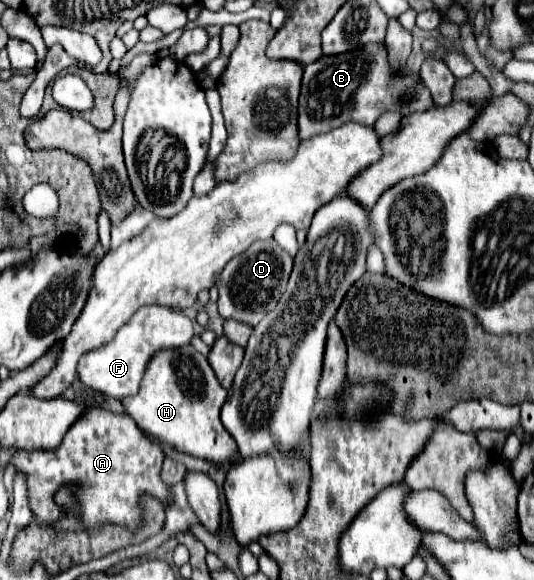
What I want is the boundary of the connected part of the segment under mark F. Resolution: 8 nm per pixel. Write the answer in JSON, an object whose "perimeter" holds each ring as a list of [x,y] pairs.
{"perimeter":[[[160,305],[142,307],[134,313],[134,317],[130,317],[126,325],[122,325],[122,329],[116,333],[116,337],[108,345],[102,345],[94,351],[86,351],[80,357],[78,379],[94,391],[100,391],[114,399],[124,399],[128,395],[138,393],[138,385],[142,381],[146,363],[156,351],[184,347],[190,343],[192,335],[194,335],[192,323],[182,311],[160,307]]]}

